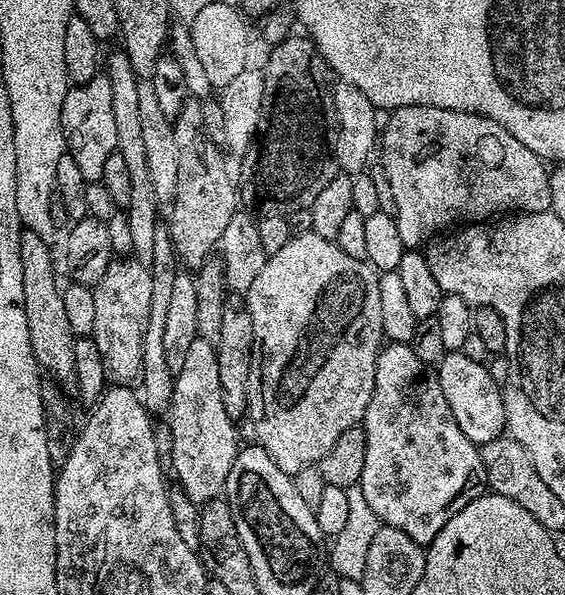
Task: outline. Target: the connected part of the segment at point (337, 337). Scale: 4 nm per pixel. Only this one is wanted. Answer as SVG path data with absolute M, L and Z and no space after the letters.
M315 231L299 232L290 235L287 246L282 246L275 254L267 257L263 270L255 274L255 282L251 282L249 291L244 293L243 303L251 314L251 326L253 327L253 353L251 354L251 366L249 367L249 407L247 409L248 423L253 426L253 436L256 443L289 476L294 476L303 466L317 464L335 446L335 441L343 435L343 430L351 430L358 427L364 421L365 411L371 402L371 394L375 390L375 366L377 356L383 347L383 313L379 303L378 273L372 264L359 258L351 258L351 254L343 254L339 250L336 240L323 238Z

